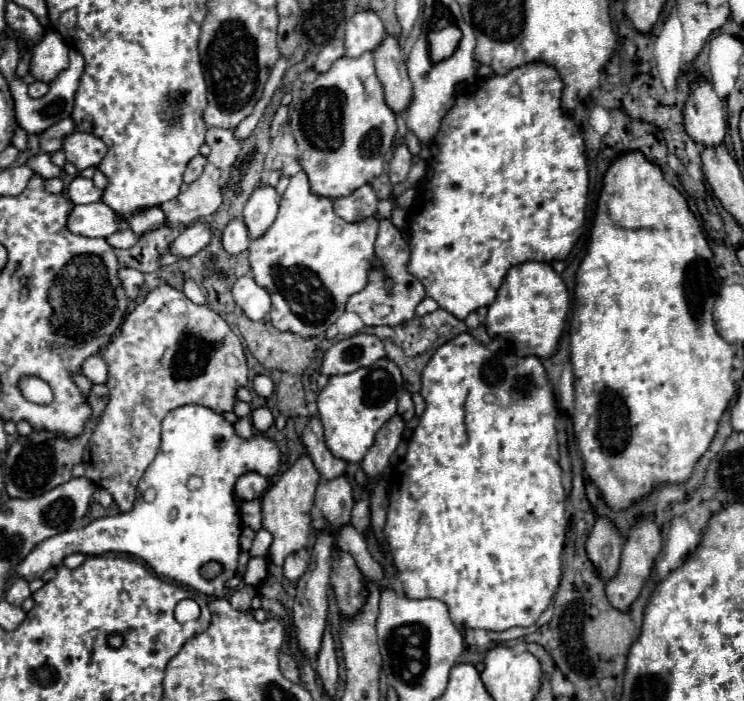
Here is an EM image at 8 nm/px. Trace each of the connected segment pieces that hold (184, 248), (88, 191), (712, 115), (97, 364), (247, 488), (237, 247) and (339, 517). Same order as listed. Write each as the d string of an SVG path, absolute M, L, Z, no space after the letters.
M197 222L189 228L185 228L179 238L173 242L171 252L179 254L183 258L189 258L193 254L197 254L199 250L203 250L211 240L211 228L205 222Z
M77 176L77 178L73 178L73 182L69 184L67 194L69 194L69 200L71 200L73 204L89 204L89 202L99 202L103 192L93 186L93 180Z
M699 78L685 104L685 132L701 148L717 148L725 140L723 102L705 78Z
M91 356L85 360L83 364L83 374L93 382L93 384L105 384L107 382L107 364L103 362L103 358Z
M247 472L237 480L235 494L243 502L247 502L247 500L253 500L253 498L261 498L263 492L267 490L267 486L269 486L269 482L267 482L265 476L261 476L257 472Z
M237 218L233 222L227 224L227 228L223 230L223 248L227 254L241 254L249 248L249 236L247 236L247 228L243 228L243 220Z
M345 474L317 486L315 508L327 518L333 530L343 528L351 522L353 504L353 488Z

